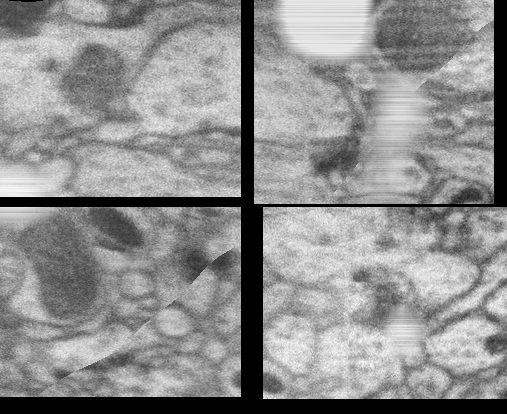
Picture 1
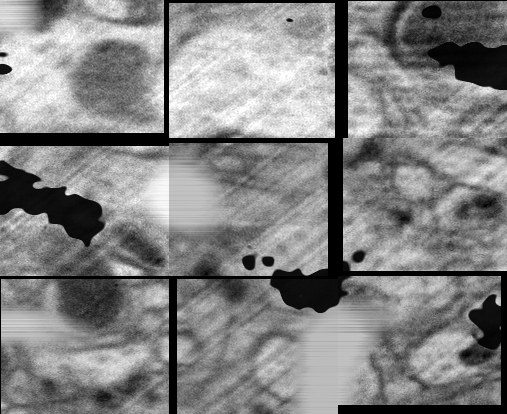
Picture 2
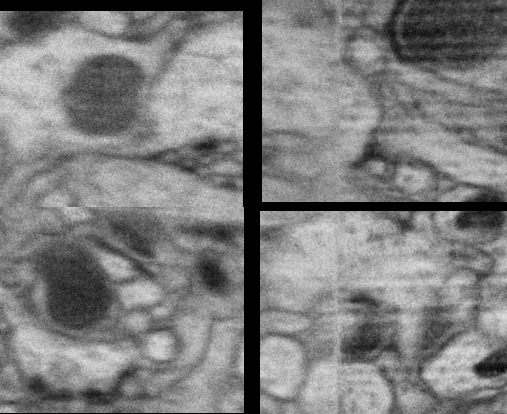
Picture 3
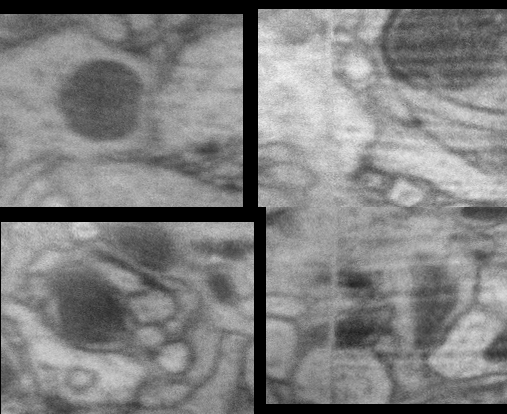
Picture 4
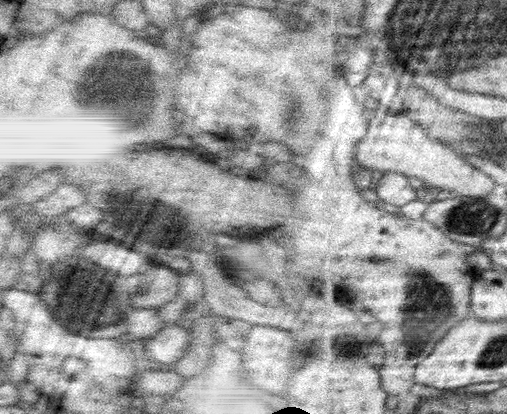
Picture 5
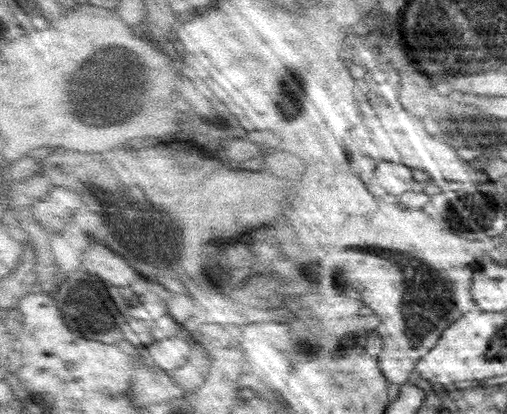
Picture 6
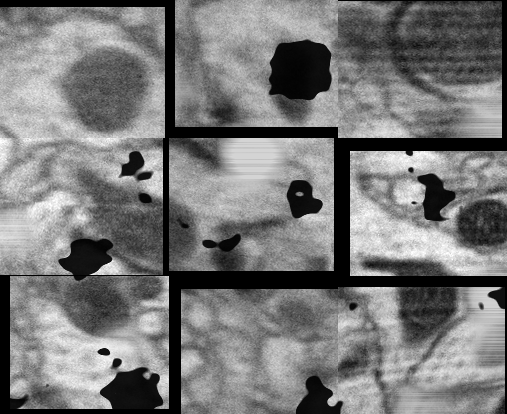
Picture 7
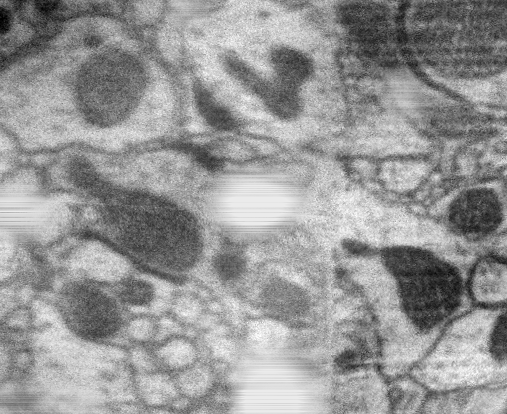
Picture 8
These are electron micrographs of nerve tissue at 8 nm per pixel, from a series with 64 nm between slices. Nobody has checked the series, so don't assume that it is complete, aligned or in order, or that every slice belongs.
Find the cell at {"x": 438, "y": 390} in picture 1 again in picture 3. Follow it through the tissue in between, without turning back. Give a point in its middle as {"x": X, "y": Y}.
{"x": 412, "y": 402}

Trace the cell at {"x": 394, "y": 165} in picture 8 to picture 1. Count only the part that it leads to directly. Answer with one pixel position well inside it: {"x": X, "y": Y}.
{"x": 406, "y": 174}

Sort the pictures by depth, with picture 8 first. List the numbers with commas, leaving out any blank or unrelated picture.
8, 7, 6, 5, 4, 3, 2, 1

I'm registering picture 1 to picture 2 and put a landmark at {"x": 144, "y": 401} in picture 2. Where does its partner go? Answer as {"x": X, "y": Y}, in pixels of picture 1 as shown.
{"x": 138, "y": 374}

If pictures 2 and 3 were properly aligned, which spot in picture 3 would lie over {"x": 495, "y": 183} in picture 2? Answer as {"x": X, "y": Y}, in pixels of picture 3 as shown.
{"x": 498, "y": 182}

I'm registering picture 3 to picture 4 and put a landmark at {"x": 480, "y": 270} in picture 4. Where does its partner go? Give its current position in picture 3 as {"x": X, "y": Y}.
{"x": 482, "y": 290}

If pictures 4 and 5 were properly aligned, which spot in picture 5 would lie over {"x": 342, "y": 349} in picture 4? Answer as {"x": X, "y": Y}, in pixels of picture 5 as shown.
{"x": 338, "y": 361}

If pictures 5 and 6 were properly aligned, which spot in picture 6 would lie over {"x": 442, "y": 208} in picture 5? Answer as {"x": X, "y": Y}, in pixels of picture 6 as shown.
{"x": 441, "y": 202}

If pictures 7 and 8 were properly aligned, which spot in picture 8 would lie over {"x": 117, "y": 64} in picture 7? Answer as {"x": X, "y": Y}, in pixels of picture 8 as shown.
{"x": 121, "y": 61}

